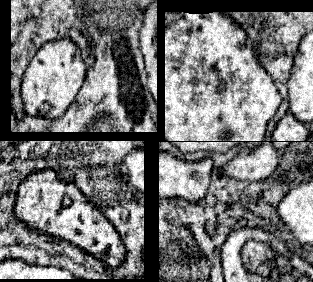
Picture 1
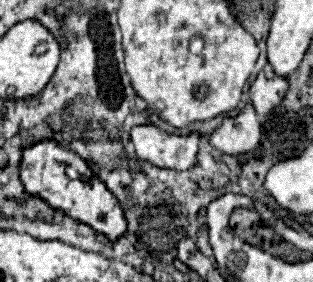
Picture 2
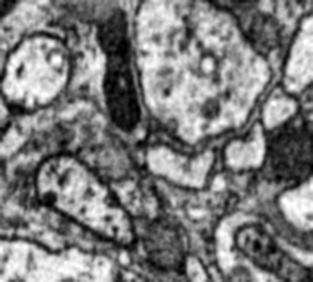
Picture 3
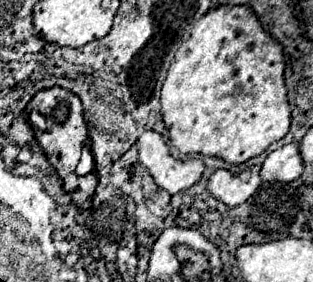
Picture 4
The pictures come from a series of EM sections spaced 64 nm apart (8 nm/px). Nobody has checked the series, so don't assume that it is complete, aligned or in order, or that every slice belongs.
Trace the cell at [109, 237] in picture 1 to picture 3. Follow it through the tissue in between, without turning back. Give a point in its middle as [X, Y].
[79, 194]

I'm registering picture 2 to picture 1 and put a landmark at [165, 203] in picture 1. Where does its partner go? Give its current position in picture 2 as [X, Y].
[152, 172]

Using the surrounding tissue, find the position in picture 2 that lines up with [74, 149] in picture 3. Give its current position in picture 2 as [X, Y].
[61, 132]

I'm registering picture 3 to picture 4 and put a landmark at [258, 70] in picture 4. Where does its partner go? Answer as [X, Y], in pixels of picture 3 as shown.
[215, 39]

